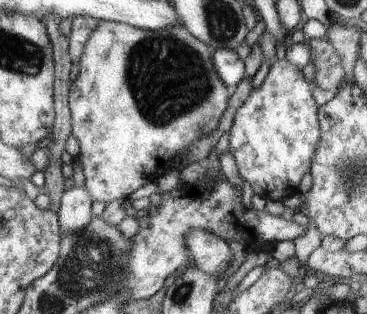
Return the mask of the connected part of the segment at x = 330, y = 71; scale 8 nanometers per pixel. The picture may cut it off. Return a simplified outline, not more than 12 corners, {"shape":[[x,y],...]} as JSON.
{"shape":[[327,38],[309,41],[316,61],[314,83],[336,93],[348,79]]}

